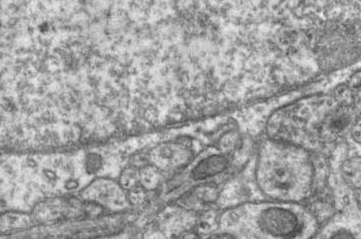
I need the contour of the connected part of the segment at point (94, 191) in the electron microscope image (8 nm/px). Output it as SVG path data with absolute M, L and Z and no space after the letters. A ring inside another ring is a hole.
M97 178L80 191L78 197L84 202L100 204L106 213L118 213L134 209L128 199L128 193L119 182L110 178Z

